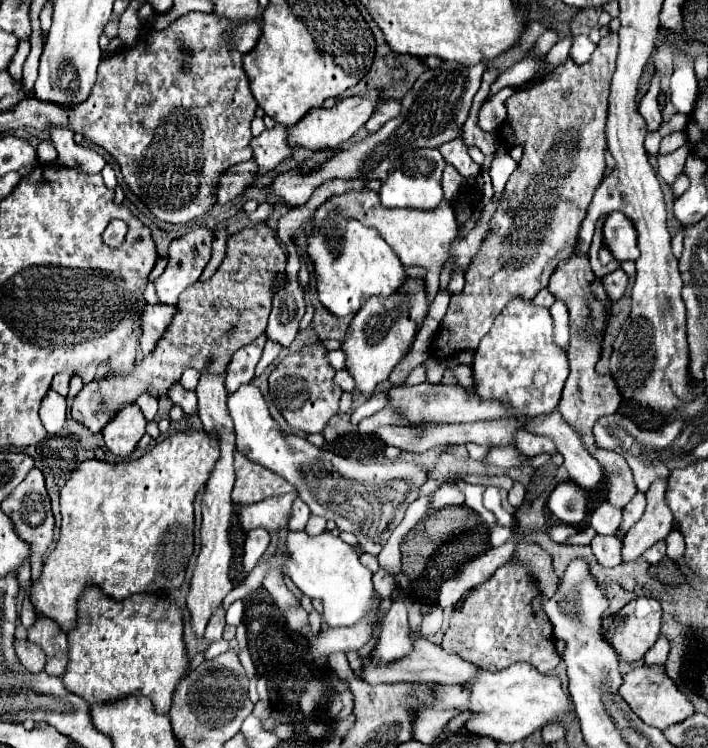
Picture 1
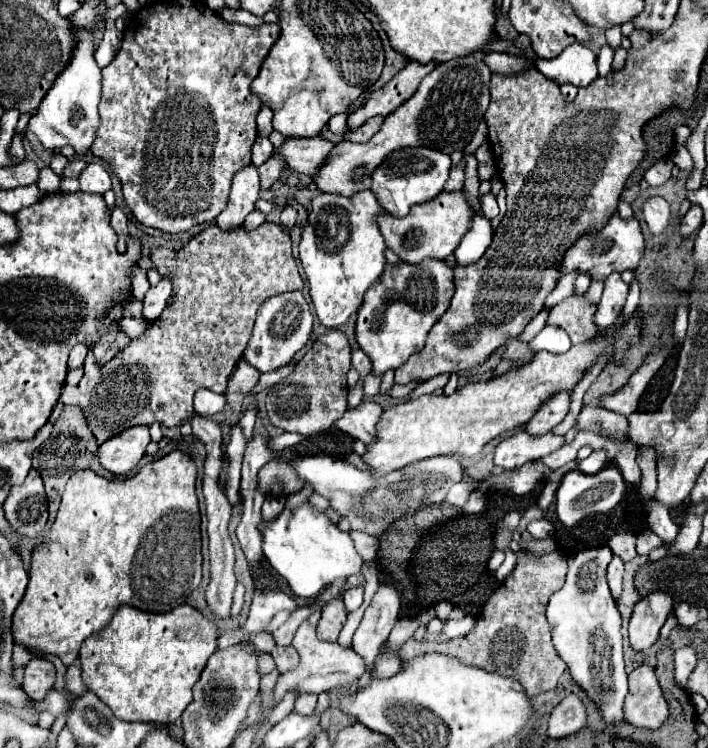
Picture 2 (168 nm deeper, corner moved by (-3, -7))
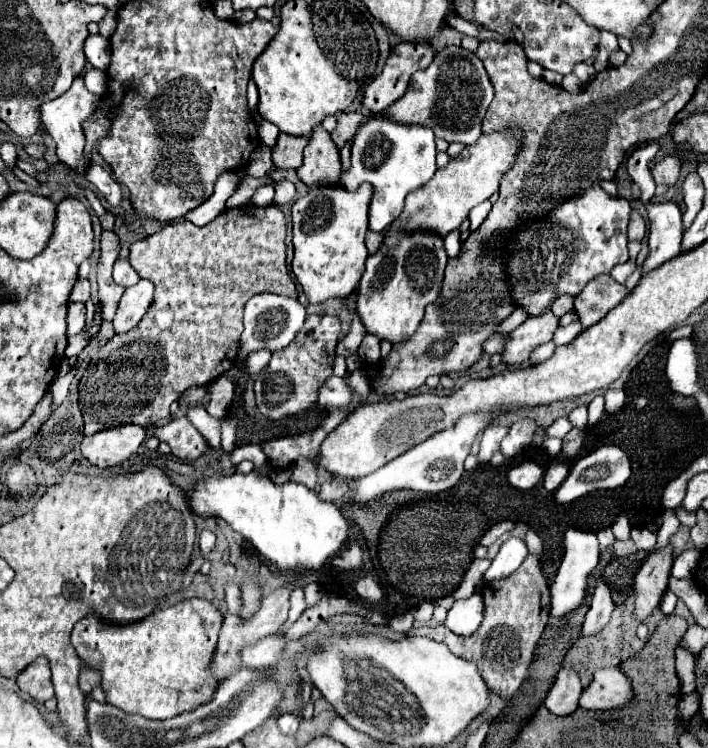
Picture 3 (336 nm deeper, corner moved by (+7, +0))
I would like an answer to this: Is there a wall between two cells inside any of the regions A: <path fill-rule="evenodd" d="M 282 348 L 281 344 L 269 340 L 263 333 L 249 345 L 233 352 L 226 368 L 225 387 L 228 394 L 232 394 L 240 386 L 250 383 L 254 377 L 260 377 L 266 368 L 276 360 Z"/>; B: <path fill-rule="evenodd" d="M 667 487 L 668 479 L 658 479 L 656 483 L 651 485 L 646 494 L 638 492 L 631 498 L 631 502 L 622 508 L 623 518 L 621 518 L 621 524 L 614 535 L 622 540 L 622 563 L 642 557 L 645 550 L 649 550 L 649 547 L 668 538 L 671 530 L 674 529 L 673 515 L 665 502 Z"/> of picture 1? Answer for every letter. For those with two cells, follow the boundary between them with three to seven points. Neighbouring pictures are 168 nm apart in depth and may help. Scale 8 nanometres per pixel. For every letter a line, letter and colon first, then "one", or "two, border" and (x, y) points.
A: two, border (268, 339), (264, 343), (261, 356), (254, 367), (254, 376)
B: two, border (646, 494), (646, 503), (642, 514), (628, 529), (622, 540)

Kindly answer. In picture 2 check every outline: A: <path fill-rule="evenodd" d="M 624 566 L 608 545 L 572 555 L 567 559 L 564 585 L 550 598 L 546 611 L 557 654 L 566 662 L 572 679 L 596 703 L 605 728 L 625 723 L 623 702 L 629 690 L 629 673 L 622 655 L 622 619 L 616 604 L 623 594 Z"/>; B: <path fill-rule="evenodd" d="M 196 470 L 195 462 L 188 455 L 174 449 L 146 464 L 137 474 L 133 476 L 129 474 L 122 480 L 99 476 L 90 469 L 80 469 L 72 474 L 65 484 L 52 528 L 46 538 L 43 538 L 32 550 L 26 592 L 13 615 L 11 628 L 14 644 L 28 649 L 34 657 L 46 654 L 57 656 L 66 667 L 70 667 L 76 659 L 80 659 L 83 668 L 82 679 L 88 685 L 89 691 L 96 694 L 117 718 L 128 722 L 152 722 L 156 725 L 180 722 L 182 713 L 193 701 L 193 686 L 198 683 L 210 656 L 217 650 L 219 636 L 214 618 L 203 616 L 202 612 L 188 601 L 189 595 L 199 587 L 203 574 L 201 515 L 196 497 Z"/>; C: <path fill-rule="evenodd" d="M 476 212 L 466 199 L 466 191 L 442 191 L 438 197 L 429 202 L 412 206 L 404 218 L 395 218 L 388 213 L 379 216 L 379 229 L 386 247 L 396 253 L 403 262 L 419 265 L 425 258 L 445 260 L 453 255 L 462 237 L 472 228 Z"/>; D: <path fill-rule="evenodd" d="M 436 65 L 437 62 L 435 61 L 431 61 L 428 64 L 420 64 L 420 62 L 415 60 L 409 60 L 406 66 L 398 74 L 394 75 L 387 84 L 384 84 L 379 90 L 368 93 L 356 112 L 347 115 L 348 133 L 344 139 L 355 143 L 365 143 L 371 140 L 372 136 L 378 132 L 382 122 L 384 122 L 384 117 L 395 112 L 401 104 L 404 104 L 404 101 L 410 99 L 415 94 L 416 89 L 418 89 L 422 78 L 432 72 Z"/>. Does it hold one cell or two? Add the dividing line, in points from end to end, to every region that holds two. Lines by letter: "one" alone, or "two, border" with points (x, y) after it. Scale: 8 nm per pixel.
A: two, border (613, 555), (606, 567), (606, 580), (611, 596), (615, 601)
B: two, border (188, 602), (157, 613), (121, 604), (108, 621), (81, 644), (79, 658)
C: one
D: two, border (383, 117), (381, 115), (374, 115), (348, 132)

